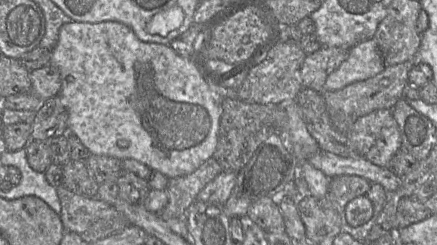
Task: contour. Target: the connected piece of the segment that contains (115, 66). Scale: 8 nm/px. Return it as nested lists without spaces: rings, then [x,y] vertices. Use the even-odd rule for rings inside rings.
[[[72,21],[61,26],[58,41],[52,49],[49,64],[56,67],[61,75],[62,88],[60,97],[68,111],[68,133],[75,134],[91,154],[111,156],[120,160],[133,158],[144,163],[151,168],[151,170],[161,172],[169,179],[192,173],[213,156],[218,139],[221,98],[211,91],[206,79],[202,77],[193,64],[191,57],[179,55],[169,44],[141,41],[129,26],[121,22],[104,21],[99,23],[86,23]]]

